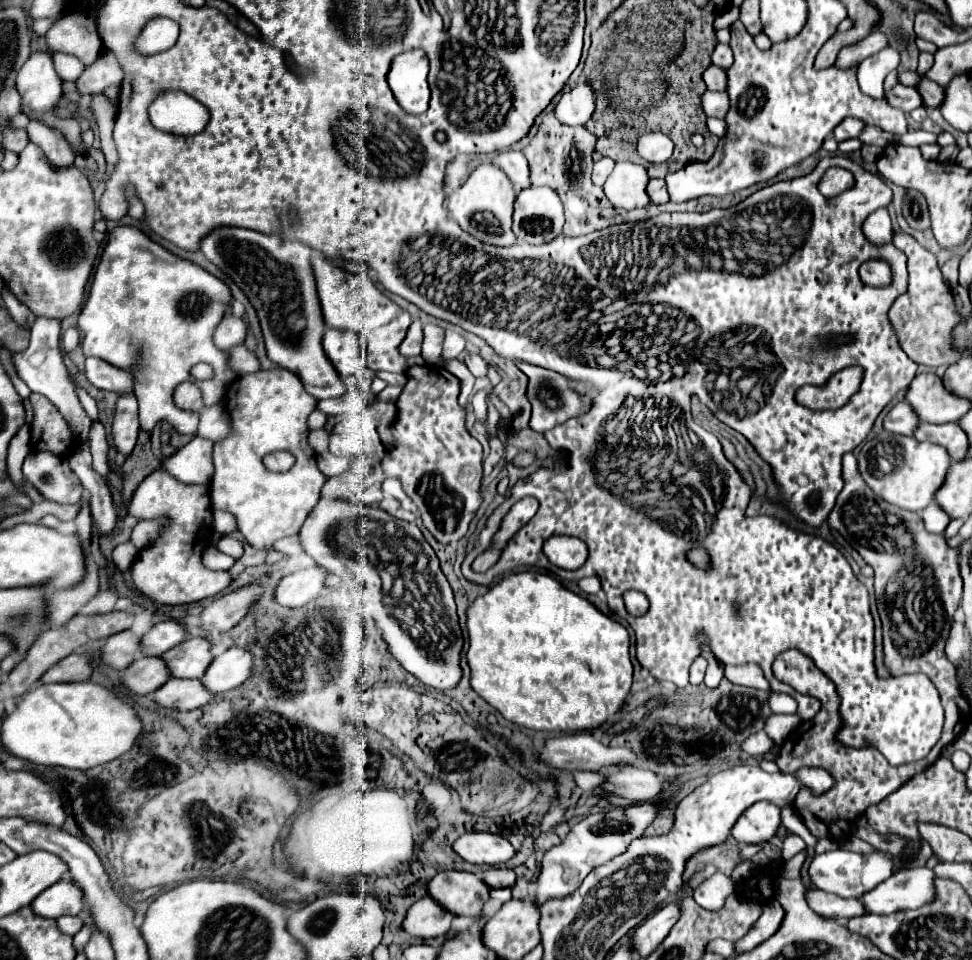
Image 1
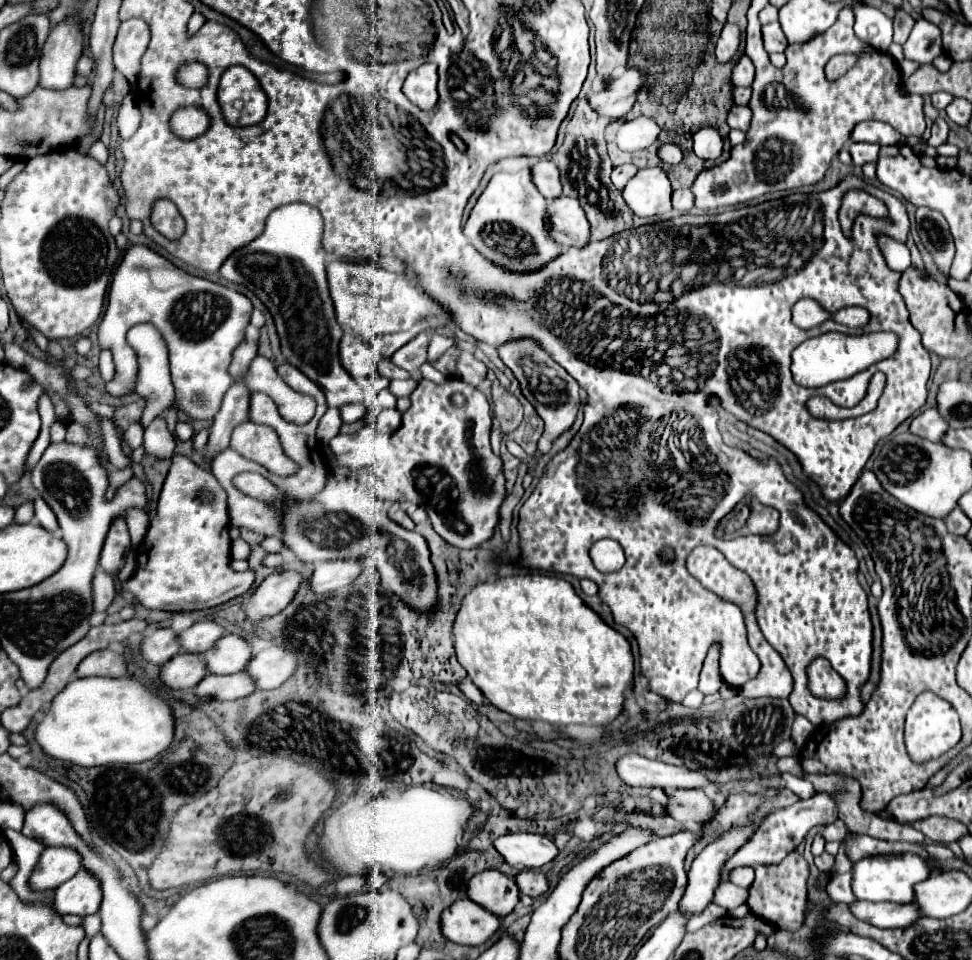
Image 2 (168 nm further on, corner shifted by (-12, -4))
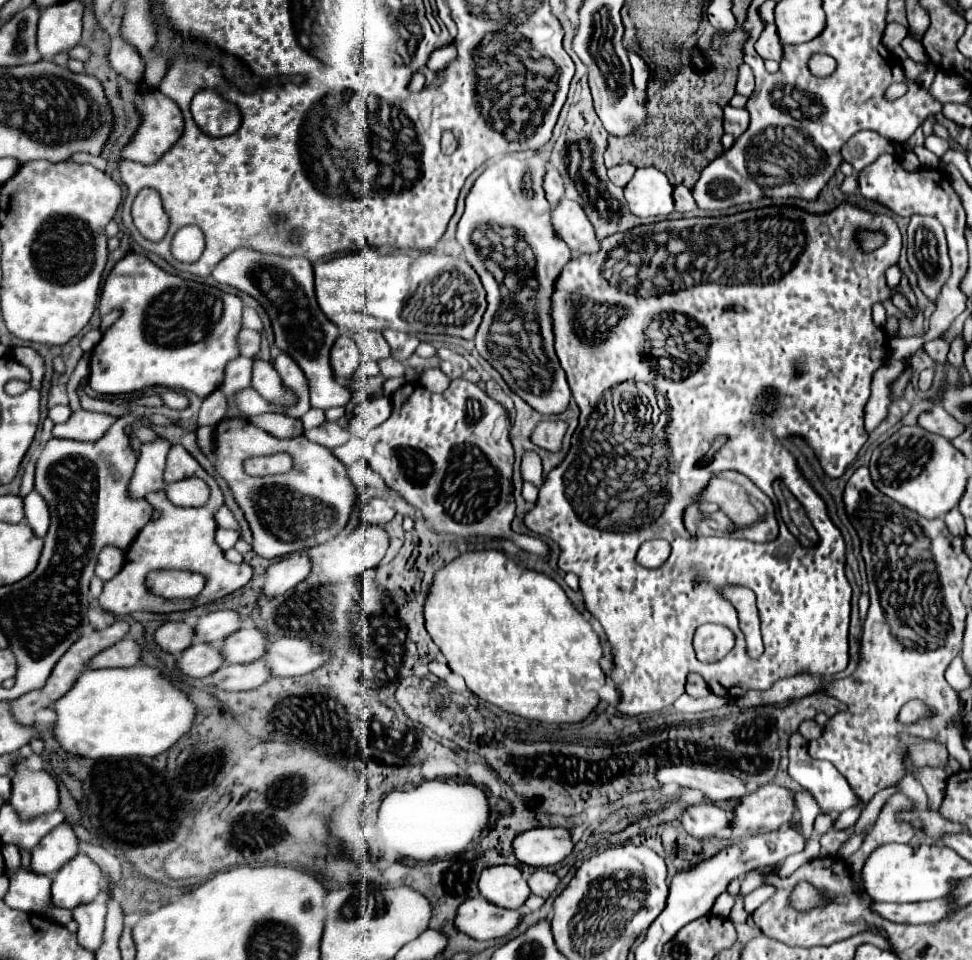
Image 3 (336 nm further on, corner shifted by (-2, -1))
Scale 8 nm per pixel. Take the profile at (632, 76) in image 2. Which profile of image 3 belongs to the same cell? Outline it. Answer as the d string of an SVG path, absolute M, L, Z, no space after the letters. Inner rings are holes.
M630 53L630 65L632 65L632 83L634 83L634 89L638 93L642 93L646 89L646 83L648 83L648 77L650 77L650 69L644 63L644 59L634 55L634 53Z

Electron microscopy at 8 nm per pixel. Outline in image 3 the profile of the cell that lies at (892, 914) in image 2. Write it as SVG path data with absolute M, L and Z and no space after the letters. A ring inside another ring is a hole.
M934 899L926 903L872 903L870 911L892 923L936 923L952 909L948 899Z

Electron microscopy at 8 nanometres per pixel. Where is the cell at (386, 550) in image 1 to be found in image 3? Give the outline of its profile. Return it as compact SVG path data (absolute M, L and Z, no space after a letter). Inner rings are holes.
M222 419L216 425L216 471L226 479L230 485L230 491L236 497L236 503L246 515L246 521L250 523L252 535L254 535L254 551L266 559L284 557L296 551L306 551L316 545L322 545L330 539L334 539L346 525L348 517L352 517L354 507L358 505L358 491L346 471L346 467L332 455L330 449L310 443L304 435L294 439L276 439L270 433L254 427L250 421L244 419ZM280 451L288 451L294 457L294 471L286 475L268 475L268 477L250 477L244 473L242 463L250 457L264 457L274 455Z

